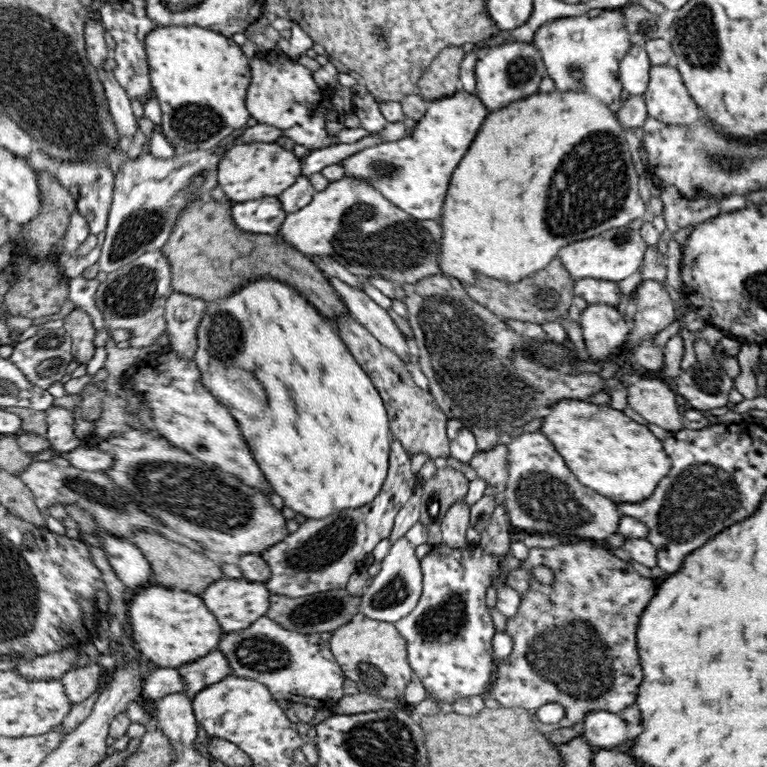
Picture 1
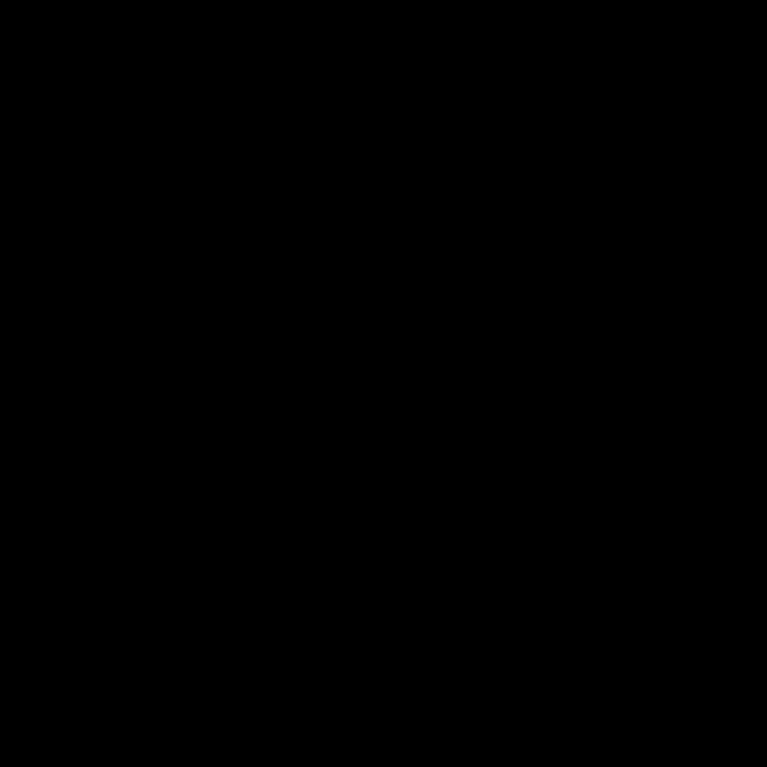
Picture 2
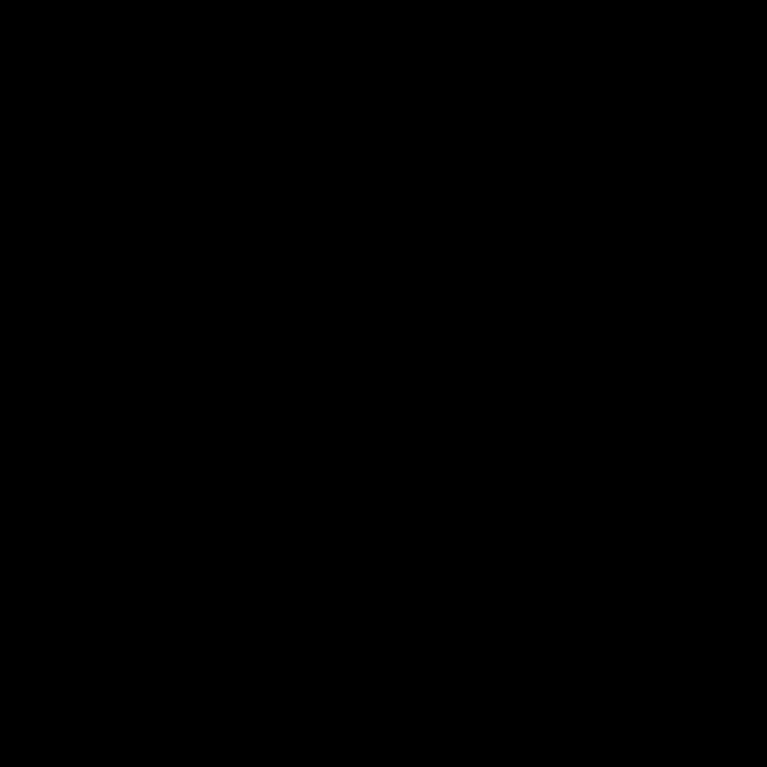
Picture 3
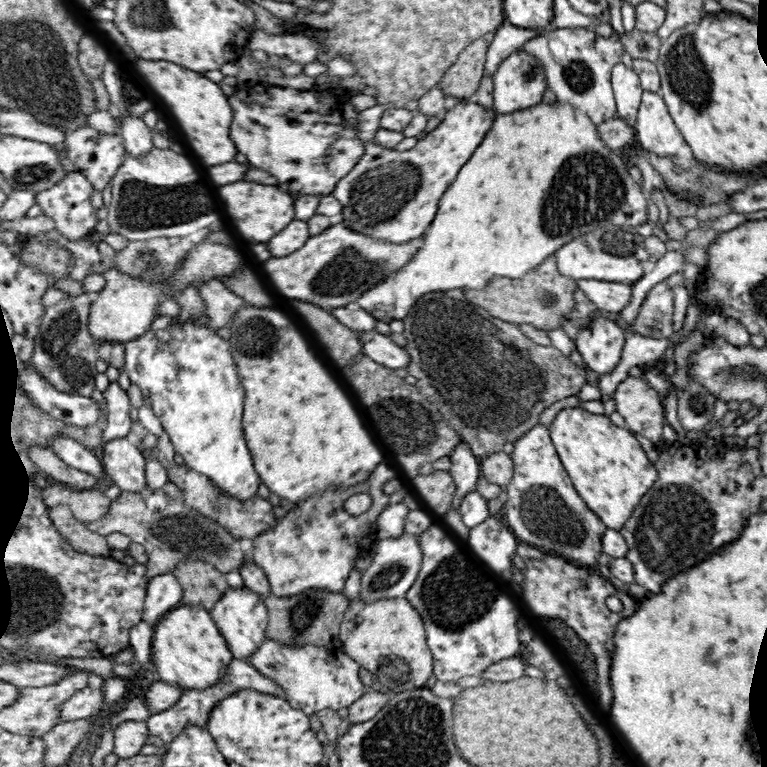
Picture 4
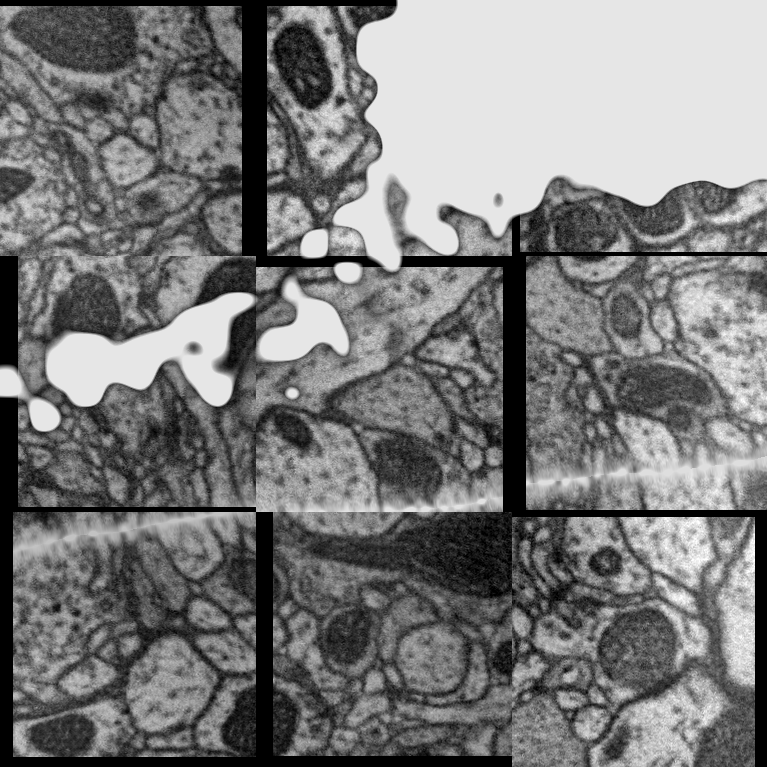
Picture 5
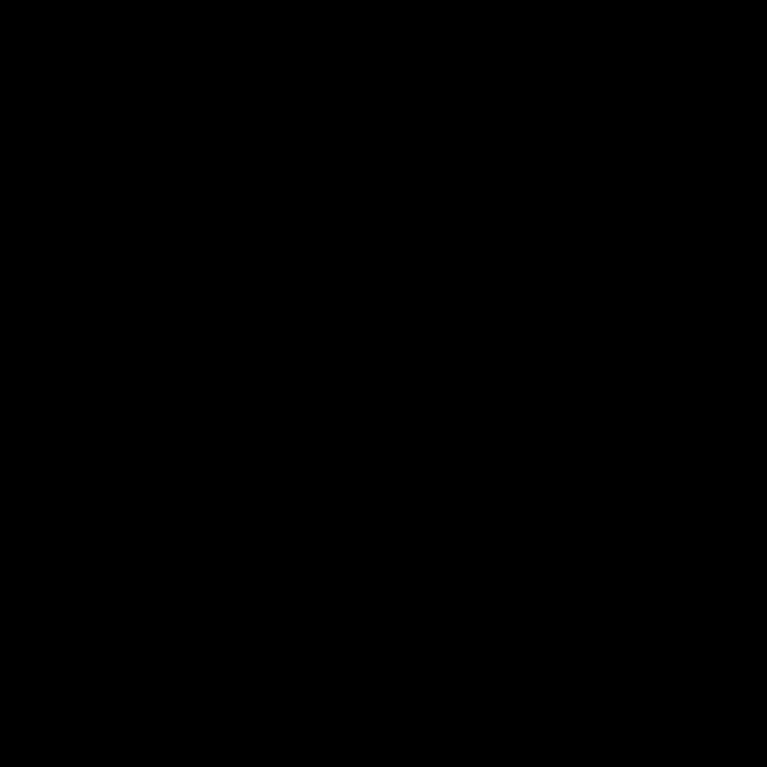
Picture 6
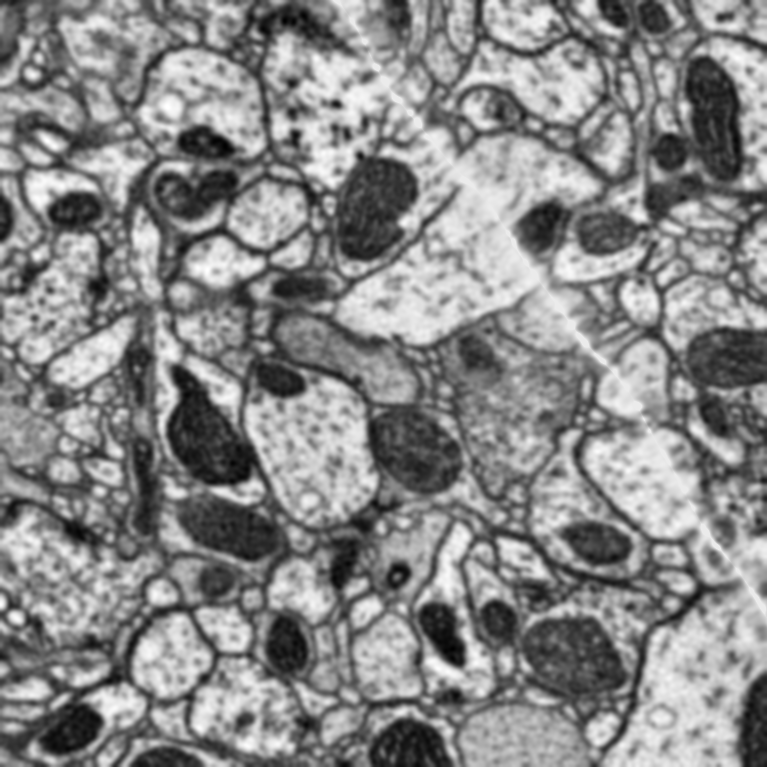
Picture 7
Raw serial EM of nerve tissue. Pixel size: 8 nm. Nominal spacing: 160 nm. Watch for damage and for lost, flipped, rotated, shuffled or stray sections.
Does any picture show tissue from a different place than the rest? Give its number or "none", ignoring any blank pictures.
none

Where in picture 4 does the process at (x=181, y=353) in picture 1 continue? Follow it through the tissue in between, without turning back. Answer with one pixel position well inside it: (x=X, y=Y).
(x=221, y=307)

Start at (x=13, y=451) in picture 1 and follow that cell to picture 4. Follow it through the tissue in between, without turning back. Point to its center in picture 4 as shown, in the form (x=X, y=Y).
(x=87, y=505)

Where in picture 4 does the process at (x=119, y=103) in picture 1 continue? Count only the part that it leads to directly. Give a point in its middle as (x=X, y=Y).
(x=136, y=136)

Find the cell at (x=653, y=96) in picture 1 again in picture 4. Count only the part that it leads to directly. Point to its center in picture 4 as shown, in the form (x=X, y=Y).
(x=655, y=129)

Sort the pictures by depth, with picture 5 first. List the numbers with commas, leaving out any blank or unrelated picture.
5, 7, 4, 1

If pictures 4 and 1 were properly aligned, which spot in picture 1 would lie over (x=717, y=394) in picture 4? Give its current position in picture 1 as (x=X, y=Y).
(x=730, y=384)

